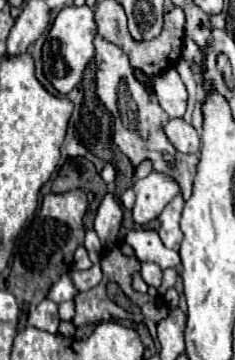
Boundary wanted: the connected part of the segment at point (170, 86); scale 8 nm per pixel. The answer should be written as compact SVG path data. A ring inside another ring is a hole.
M174 67L162 71L156 77L154 93L160 101L160 107L168 113L168 117L182 117L184 115L188 93L186 93L186 87Z

